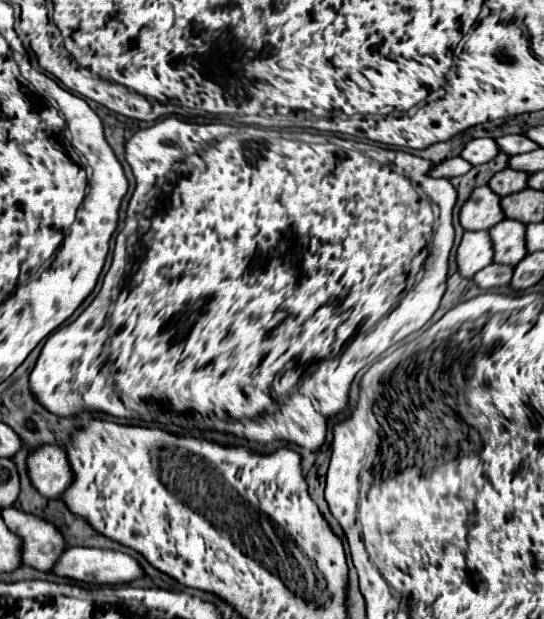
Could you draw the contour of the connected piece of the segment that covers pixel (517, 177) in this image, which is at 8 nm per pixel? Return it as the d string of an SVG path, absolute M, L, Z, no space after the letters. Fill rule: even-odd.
M504 168L504 170L496 172L496 176L492 176L488 186L494 194L498 194L502 198L502 196L524 190L528 186L528 174L512 170L512 168Z

